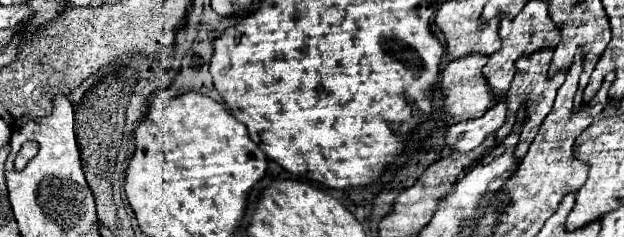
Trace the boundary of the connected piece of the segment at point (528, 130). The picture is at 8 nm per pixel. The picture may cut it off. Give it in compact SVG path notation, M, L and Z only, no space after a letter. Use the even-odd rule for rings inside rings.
M543 49L543 51L539 51L539 53L521 57L521 59L517 61L517 65L515 65L515 67L517 67L517 73L515 73L515 79L511 81L511 87L509 87L509 91L507 91L507 97L505 97L505 103L507 103L507 121L505 121L505 125L495 133L495 137L497 137L497 141L503 141L503 139L509 135L509 131L511 131L513 125L515 125L515 117L517 117L519 107L523 107L523 105L525 105L525 107L533 107L533 111L529 113L529 117L527 117L525 123L523 123L521 137L519 137L519 143L517 143L517 147L515 147L517 161L521 161L521 157L525 157L525 153L527 153L527 149L529 149L533 137L537 135L537 131L539 131L543 119L547 117L547 113L549 113L551 107L553 107L557 89L559 89L559 87L563 85L563 81L565 81L565 73L557 73L557 75L548 78L549 76L547 74L551 57L553 57L553 51ZM539 97L541 97L541 101L539 101ZM537 101L539 101L539 103L537 103ZM535 105L537 105L537 107L535 107Z

